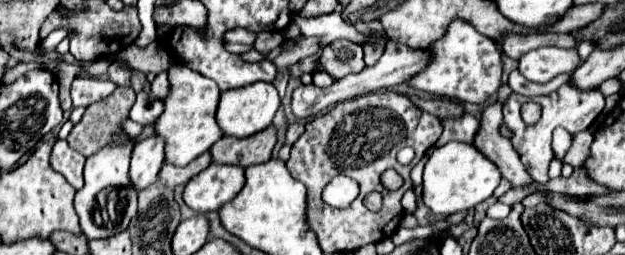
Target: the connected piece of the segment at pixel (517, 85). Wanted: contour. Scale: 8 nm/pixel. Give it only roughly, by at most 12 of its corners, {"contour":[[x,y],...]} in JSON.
{"contour":[[518,69],[508,77],[512,91],[534,97],[552,93],[570,81],[558,75],[550,83],[532,83]]}

